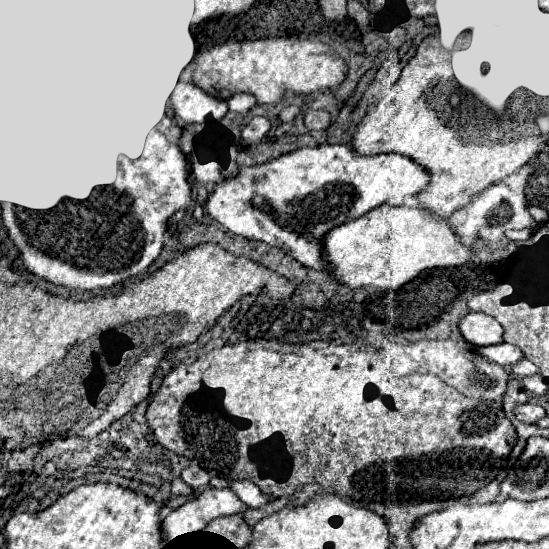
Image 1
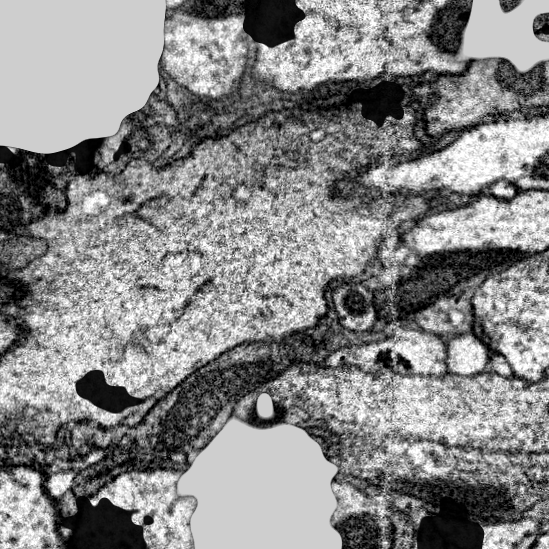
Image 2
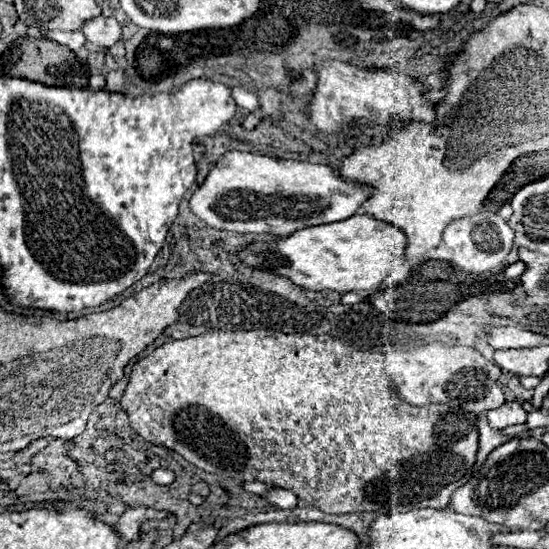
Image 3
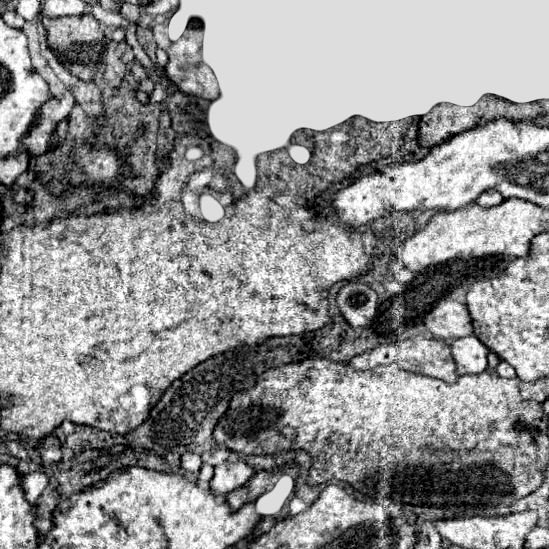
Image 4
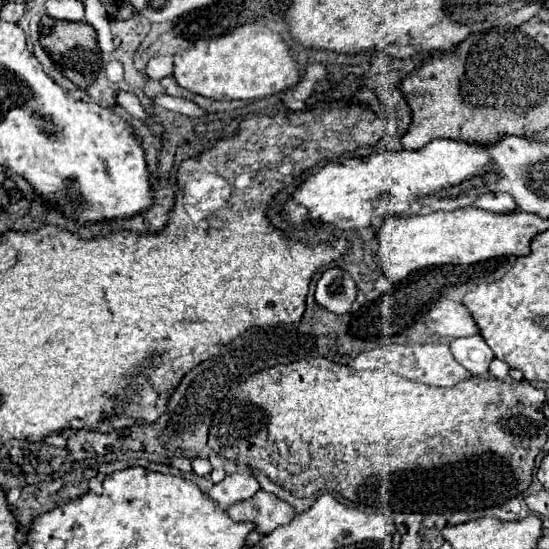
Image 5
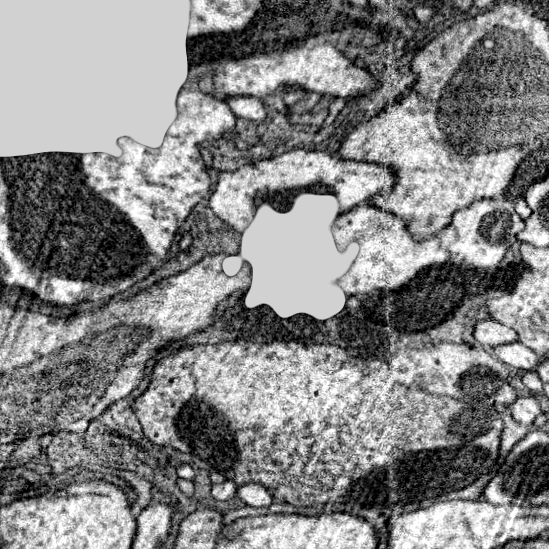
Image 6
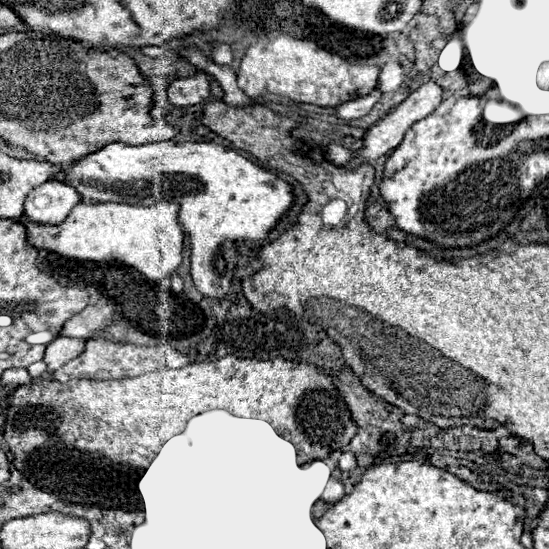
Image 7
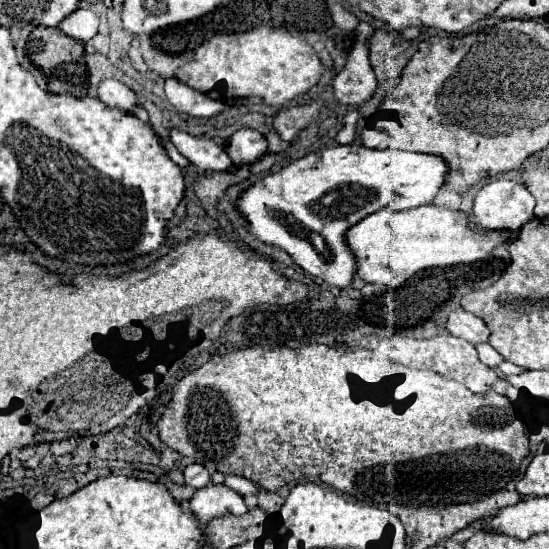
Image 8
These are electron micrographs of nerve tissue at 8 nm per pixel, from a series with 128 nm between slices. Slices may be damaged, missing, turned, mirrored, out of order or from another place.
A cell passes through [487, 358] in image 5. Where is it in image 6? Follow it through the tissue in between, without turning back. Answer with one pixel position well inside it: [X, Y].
[518, 355]

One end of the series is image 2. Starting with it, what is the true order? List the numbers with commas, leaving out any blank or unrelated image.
2, 4, 5, 7, 8, 1, 6, 3

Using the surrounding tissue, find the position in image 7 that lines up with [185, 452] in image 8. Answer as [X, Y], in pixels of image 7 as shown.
[356, 444]

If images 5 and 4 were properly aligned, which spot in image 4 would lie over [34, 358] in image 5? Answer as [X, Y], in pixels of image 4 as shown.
[38, 358]

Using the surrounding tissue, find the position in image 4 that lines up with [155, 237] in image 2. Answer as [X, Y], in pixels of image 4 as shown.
[142, 234]

